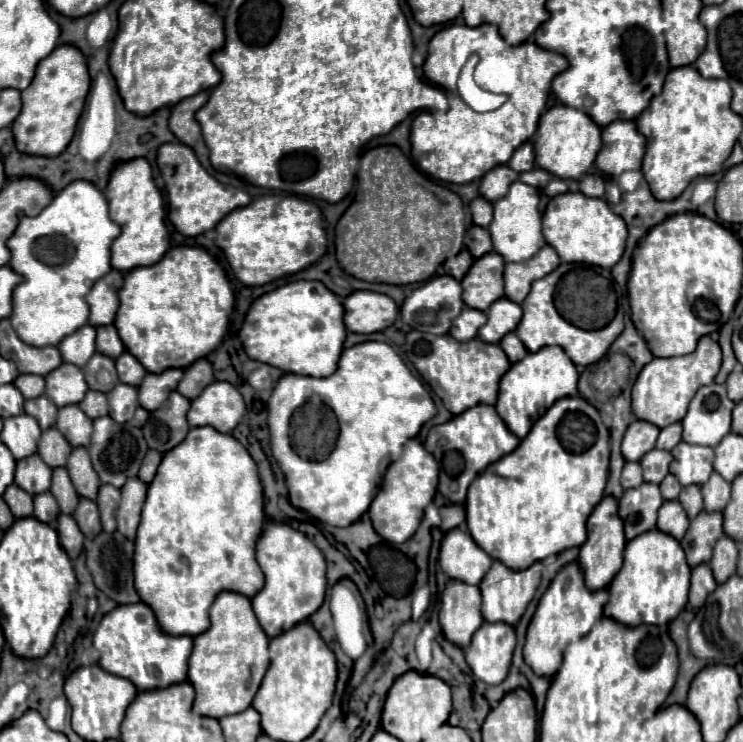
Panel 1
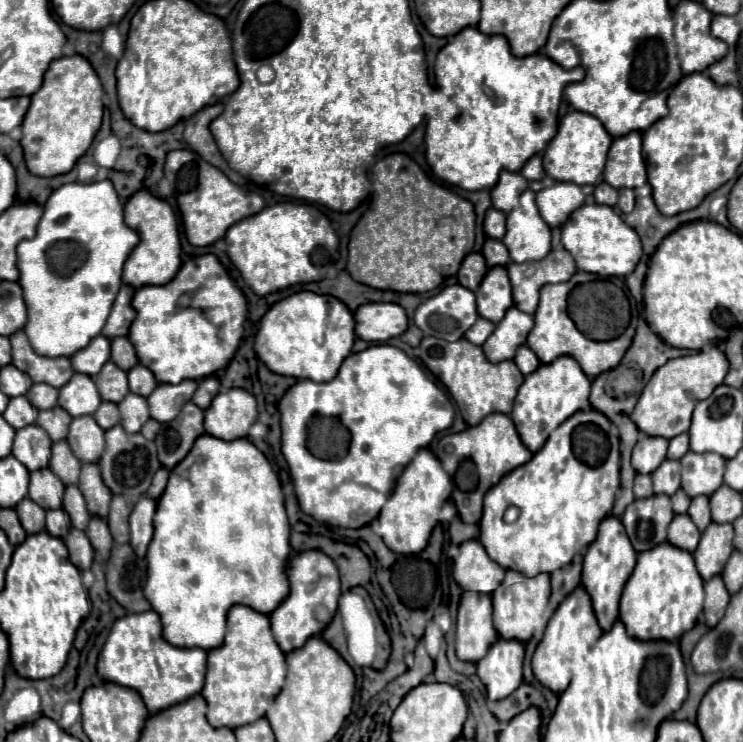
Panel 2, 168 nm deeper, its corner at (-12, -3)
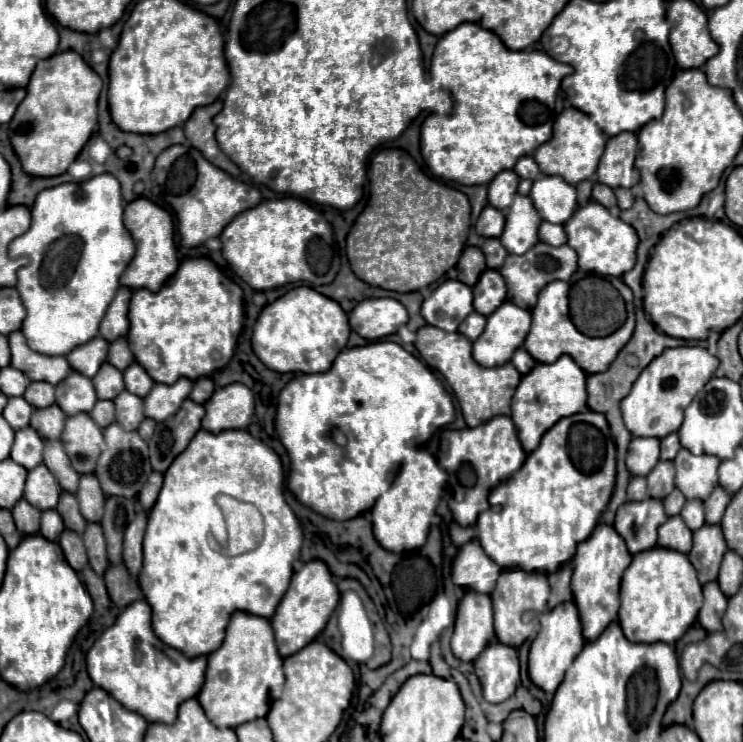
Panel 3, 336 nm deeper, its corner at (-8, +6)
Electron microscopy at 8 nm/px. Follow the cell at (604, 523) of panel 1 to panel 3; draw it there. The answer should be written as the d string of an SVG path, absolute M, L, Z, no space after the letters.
M600 523L592 535L578 545L578 551L574 555L574 575L572 575L572 591L576 607L580 609L580 619L584 625L584 637L592 641L604 625L618 619L618 607L620 607L620 577L624 569L630 565L632 555L628 553L624 539L616 533L612 525Z

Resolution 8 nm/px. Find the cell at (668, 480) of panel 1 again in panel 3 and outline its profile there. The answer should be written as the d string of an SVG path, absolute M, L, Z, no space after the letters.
M674 489L666 499L664 499L664 509L666 509L666 513L672 517L672 515L678 515L680 511L682 511L682 507L684 507L684 501L686 501L686 497L682 495L682 491L680 489Z

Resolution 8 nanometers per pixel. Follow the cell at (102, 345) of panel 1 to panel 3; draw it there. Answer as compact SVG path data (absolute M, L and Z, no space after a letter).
M120 337L120 339L116 339L116 341L110 343L108 363L116 365L120 371L124 371L132 361L134 361L134 357L132 357L132 351L130 351L130 347L128 347L126 337Z

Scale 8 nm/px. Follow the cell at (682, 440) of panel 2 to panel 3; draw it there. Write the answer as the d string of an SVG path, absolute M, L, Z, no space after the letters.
M670 433L662 439L662 451L660 451L660 459L674 459L676 453L680 451L680 437L678 433Z

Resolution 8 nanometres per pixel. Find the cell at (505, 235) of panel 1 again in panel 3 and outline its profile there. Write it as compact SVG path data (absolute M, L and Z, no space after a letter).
M516 195L514 203L506 211L506 227L500 235L508 253L524 255L538 243L538 229L542 217L536 213L534 203L526 195Z

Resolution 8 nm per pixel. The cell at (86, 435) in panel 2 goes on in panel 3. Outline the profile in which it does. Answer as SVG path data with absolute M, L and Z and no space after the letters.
M78 413L68 417L60 439L74 469L78 473L92 473L104 443L102 429L86 413Z

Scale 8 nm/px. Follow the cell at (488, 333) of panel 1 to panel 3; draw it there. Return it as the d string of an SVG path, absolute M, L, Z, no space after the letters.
M506 301L504 305L500 305L500 309L496 309L496 313L488 315L484 333L474 341L474 359L484 367L504 365L524 343L528 329L530 311Z

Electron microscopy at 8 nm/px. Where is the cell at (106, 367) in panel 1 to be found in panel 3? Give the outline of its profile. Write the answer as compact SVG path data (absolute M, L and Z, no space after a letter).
M104 363L96 377L92 377L92 383L96 387L98 399L114 399L122 389L124 389L124 379L122 371L116 369L110 363Z

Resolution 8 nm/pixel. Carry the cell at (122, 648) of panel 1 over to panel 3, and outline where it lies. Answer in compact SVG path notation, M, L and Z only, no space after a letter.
M144 599L128 605L116 617L114 625L98 637L86 657L86 667L94 685L108 689L116 701L120 701L126 709L140 713L150 723L172 723L176 719L178 705L200 693L200 681L204 681L204 665L204 655L188 657L164 645L154 635L150 627L150 605Z

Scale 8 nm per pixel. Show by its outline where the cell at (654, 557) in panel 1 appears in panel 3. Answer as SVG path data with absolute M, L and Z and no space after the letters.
M652 547L636 553L630 567L624 571L620 599L622 605L618 613L618 623L630 641L668 641L670 645L674 645L684 635L684 631L694 623L700 611L702 585L696 577L696 569L692 569L692 563L684 553L666 547Z

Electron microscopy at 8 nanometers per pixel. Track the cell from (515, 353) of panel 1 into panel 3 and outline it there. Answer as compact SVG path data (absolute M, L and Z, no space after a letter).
M524 347L516 349L516 353L514 353L514 357L512 357L512 363L516 365L516 369L518 369L522 375L524 375L524 373L528 373L528 369L532 369L532 367L536 365L534 357L532 357Z

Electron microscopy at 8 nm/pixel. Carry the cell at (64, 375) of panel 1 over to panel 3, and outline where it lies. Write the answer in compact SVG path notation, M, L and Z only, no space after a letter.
M72 371L60 385L56 385L56 403L64 413L88 413L98 401L94 385L82 373Z

